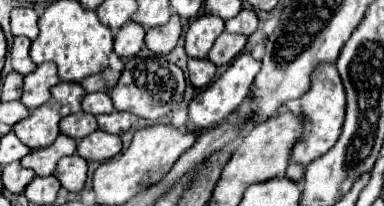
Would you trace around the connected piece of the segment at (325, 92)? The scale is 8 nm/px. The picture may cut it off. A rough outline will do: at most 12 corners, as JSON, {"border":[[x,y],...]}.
{"border":[[336,66],[286,108],[304,118],[292,158],[306,166],[340,138],[346,94]]}

